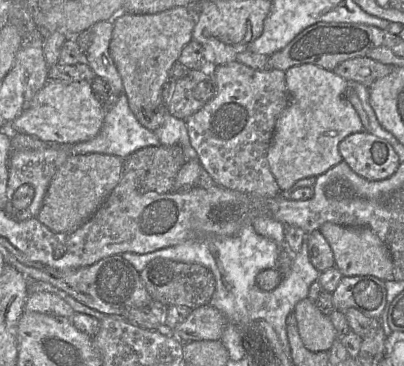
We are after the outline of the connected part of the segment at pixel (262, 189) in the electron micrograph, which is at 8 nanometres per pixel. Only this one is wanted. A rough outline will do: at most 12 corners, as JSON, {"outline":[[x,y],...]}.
{"outline":[[237,61],[185,120],[217,185],[280,187],[267,153],[289,103],[285,72]]}

